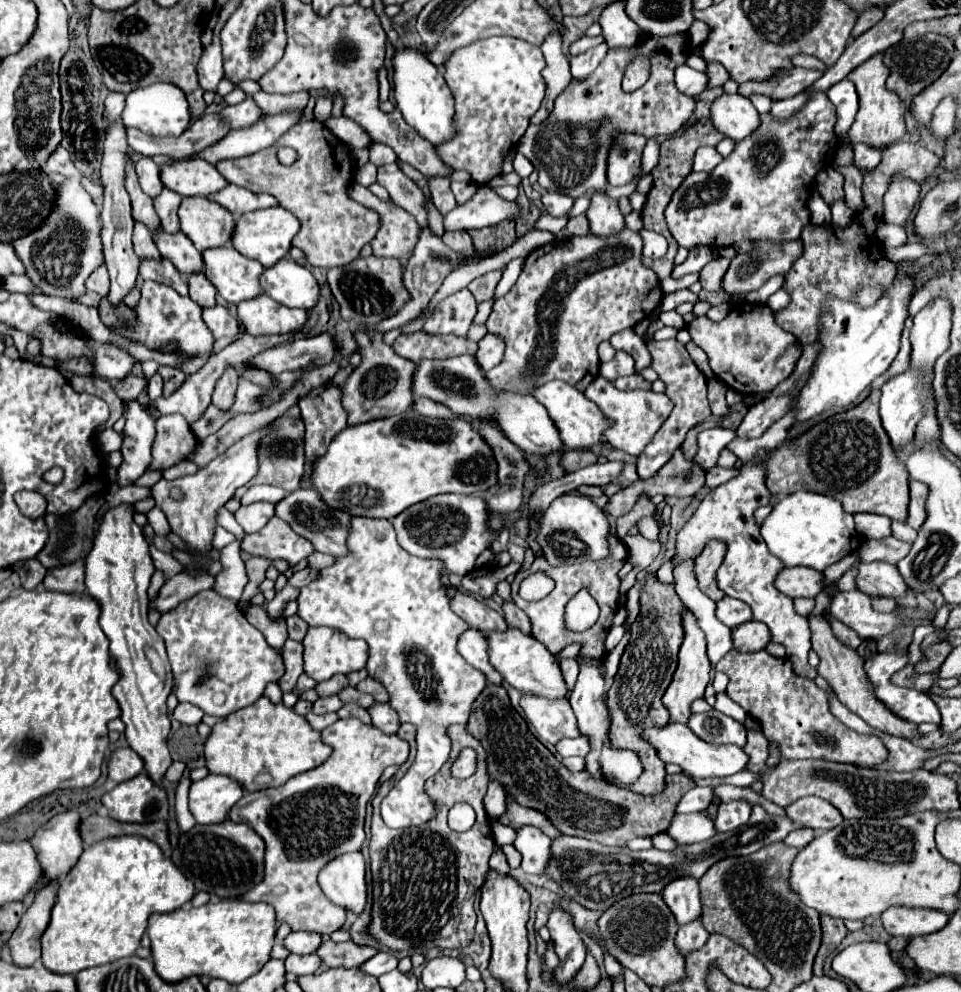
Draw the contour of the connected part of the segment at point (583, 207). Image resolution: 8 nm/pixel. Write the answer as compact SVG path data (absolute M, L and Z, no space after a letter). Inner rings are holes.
M581 196L574 201L574 205L567 215L568 219L574 218L580 214L586 212L590 205L590 197L589 196Z

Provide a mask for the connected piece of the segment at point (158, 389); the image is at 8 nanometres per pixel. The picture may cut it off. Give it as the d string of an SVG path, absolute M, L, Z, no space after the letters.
M155 374L151 380L149 380L149 386L147 386L147 394L151 400L157 400L163 392L163 380L159 374Z

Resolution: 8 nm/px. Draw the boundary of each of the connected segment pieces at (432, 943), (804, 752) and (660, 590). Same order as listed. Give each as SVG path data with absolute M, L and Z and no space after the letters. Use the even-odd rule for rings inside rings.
M451 724L447 728L447 736L451 738L451 753L446 765L425 782L425 790L432 798L437 810L436 816L427 823L419 827L423 832L419 832L419 838L411 838L413 832L403 832L403 830L391 830L385 826L385 822L381 820L379 814L379 804L381 800L387 796L387 792L393 788L393 784L403 778L403 774L407 772L407 768L413 764L415 758L415 726L401 726L397 730L397 734L407 740L411 744L411 754L407 758L407 762L397 770L395 776L391 776L387 782L381 784L377 796L373 798L373 822L371 822L371 838L369 838L369 854L371 854L371 874L373 874L373 922L371 922L371 934L387 948L395 950L395 952L409 952L409 950L431 950L431 948L463 948L473 940L473 932L475 932L475 910L473 910L473 902L475 902L475 892L483 886L485 882L485 874L489 870L489 856L495 848L495 840L491 834L491 826L489 826L489 818L487 812L483 810L483 796L487 790L487 770L485 770L485 750L481 746L481 742L477 738L473 738L471 734L467 734L467 728L463 724ZM471 746L477 750L479 756L479 766L477 772L473 774L473 778L469 778L467 782L457 782L451 774L449 774L449 766L452 766L458 758L461 748ZM457 802L467 802L473 806L473 810L477 812L477 820L473 824L471 830L467 832L455 832L451 830L447 823L447 815L449 808Z
M729 650L727 656L723 656L717 662L715 670L725 672L729 676L727 696L733 702L737 702L751 718L761 722L765 738L775 740L781 746L783 758L825 758L825 760L847 762L847 764L855 764L855 766L877 766L889 758L889 750L881 738L877 738L875 734L859 734L859 732L847 728L845 724L841 724L829 712L829 704L823 698L823 692L815 686L813 680L797 676L793 672L791 660L769 656L765 650L751 652L751 654L743 654L739 650Z
M647 574L639 604L641 610L631 626L631 638L621 656L619 672L615 674L615 682L607 692L607 706L613 716L611 744L625 750L635 750L639 754L639 760L643 762L643 774L629 786L629 790L637 794L657 794L665 786L665 764L661 762L657 752L639 738L639 734L643 726L665 726L669 722L669 714L661 698L671 684L673 672L677 668L677 652L683 642L683 604L675 594L673 584L663 584L657 574Z

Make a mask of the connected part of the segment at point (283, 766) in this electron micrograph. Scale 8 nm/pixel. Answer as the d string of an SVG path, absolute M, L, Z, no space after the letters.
M261 696L255 704L217 722L205 742L203 754L211 774L225 774L245 790L255 792L281 786L291 776L317 768L331 756L331 748L321 742L319 732L315 732L303 716L285 708L283 702L271 704L269 698Z

